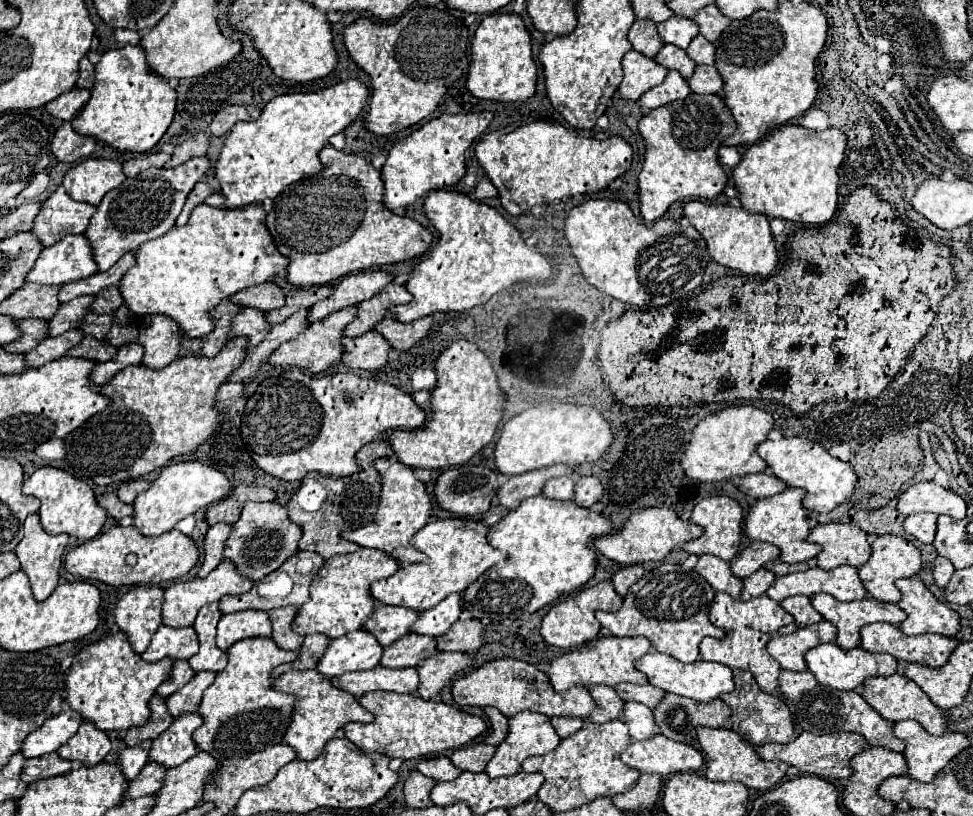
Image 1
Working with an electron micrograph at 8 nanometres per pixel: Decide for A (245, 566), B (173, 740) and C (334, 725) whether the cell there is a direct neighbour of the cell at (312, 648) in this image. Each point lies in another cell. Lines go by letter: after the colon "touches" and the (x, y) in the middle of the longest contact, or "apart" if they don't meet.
A: apart
B: apart
C: touches (292, 670)

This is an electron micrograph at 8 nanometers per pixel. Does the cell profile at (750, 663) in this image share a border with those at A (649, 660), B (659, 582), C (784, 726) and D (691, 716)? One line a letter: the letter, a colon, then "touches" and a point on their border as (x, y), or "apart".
A: touches (718, 663)
B: touches (710, 637)
C: touches (755, 680)
D: apart

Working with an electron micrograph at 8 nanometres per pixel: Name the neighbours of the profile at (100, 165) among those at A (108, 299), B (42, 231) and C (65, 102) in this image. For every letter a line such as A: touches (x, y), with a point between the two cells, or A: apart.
A: apart
B: touches (76, 200)
C: apart

